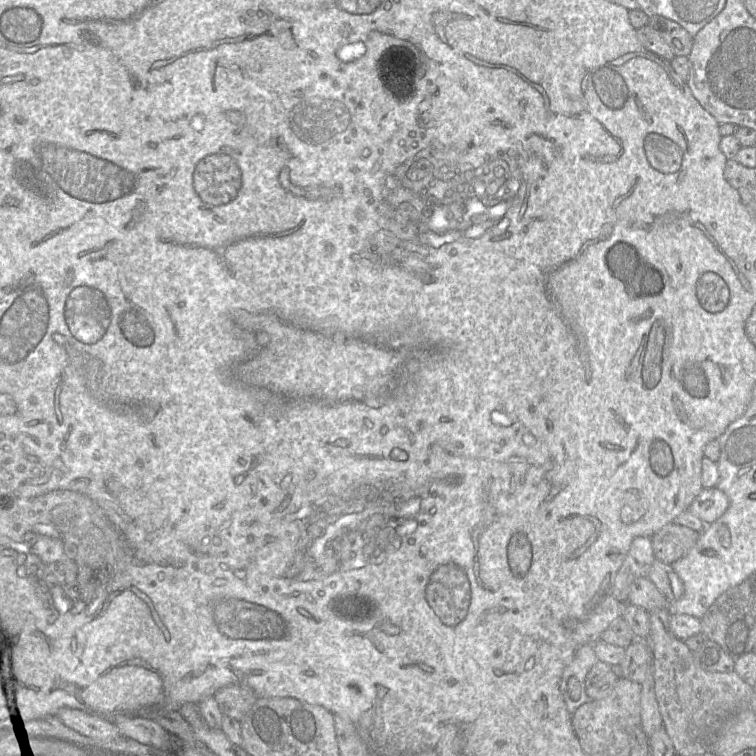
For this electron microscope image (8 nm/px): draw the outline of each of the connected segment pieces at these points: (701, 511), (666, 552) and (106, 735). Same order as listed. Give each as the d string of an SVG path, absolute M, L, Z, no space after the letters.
M716 487L703 488L690 504L688 511L706 525L715 522L728 509L729 499Z
M681 524L665 525L651 537L655 559L671 565L688 554L699 536L700 532Z
M63 707L57 711L63 723L78 733L99 740L109 740L119 735L114 722L106 721L83 710Z

